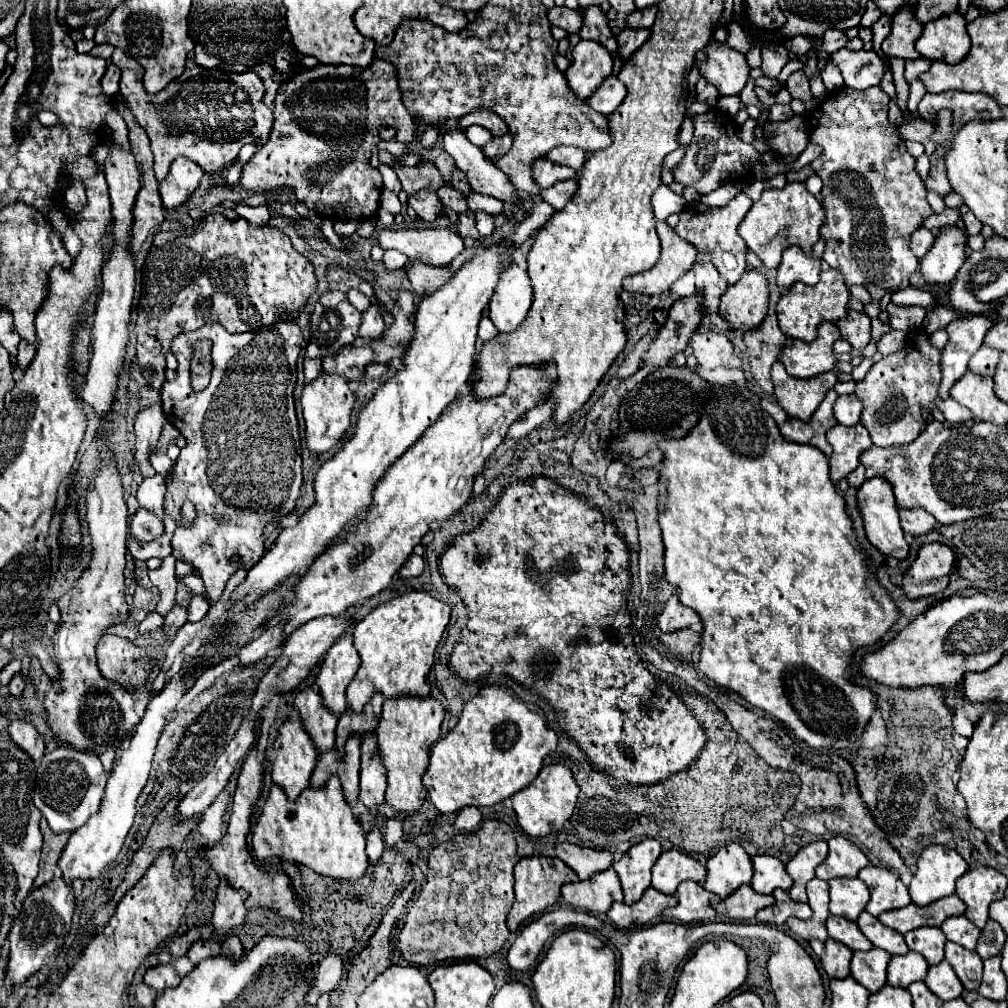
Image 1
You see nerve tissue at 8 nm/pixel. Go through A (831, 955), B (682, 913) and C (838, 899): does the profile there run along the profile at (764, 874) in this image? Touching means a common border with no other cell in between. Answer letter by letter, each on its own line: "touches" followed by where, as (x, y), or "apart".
A: apart
B: apart
C: apart

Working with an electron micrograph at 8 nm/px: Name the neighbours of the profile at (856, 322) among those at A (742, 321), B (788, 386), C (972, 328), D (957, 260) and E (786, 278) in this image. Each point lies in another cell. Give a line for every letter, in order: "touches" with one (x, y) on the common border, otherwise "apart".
A: apart
B: apart
C: apart
D: apart
E: apart

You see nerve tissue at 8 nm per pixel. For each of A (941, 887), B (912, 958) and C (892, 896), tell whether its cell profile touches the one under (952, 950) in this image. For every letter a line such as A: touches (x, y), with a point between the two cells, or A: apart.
A: apart
B: apart
C: apart

